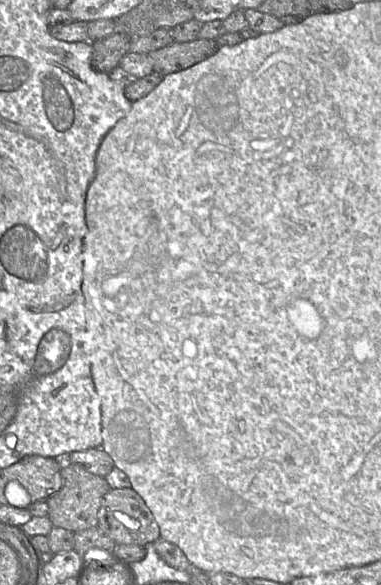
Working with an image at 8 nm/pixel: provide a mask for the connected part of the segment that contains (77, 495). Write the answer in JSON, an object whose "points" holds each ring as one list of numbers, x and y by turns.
{"points":[[65,460,61,467,62,486,49,496,48,505,52,524,73,532,98,526,98,512,104,495,111,489,105,477,95,475,81,464]]}

